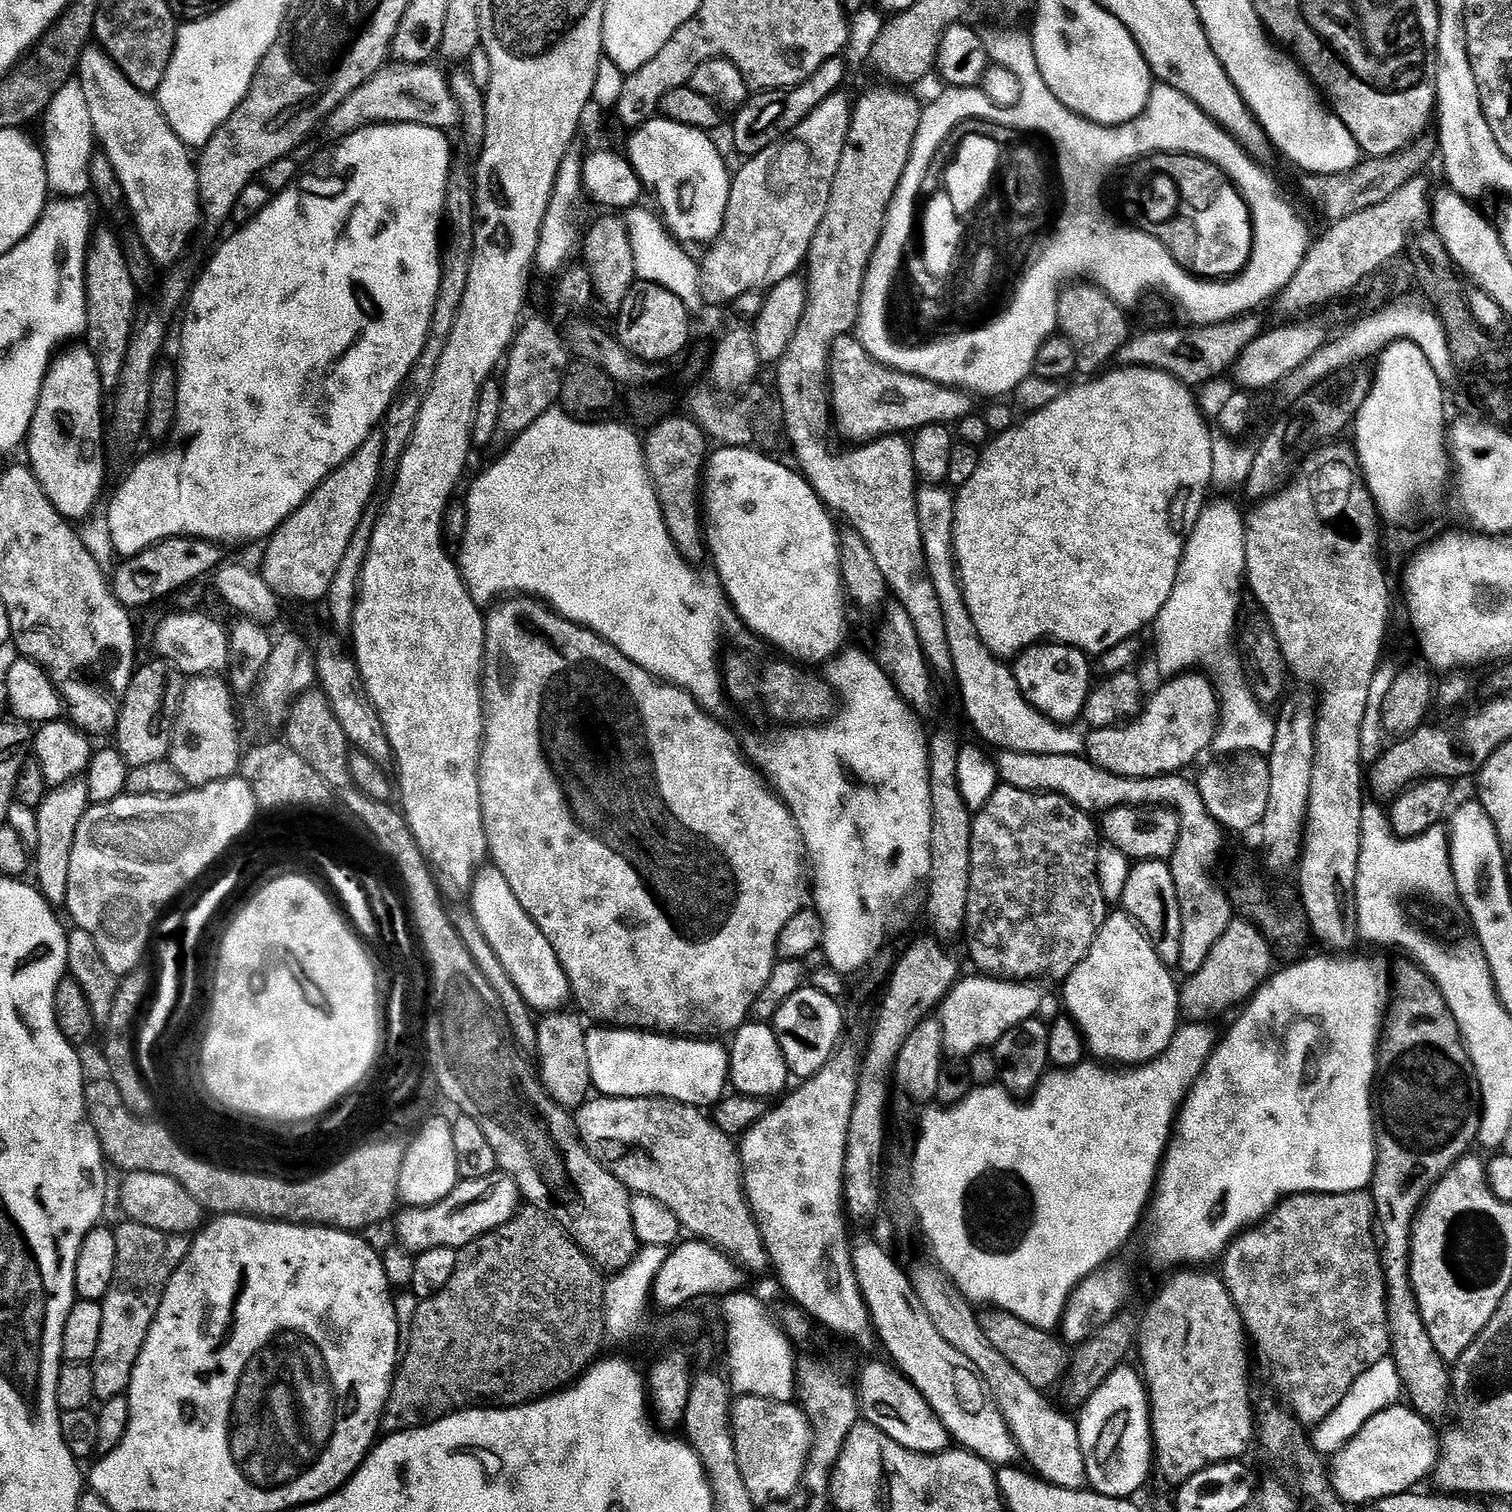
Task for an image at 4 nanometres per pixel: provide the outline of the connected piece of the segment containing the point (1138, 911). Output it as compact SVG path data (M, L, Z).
M1160 858L1133 863L1129 877L1126 878L1122 908L1152 941L1161 961L1169 966L1179 965L1182 950L1182 910L1171 863Z

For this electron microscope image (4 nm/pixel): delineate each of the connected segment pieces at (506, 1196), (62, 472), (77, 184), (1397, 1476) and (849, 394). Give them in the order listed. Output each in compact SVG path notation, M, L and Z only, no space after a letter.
M493 1170L489 1176L476 1176L473 1180L461 1179L456 1189L446 1198L427 1207L408 1206L396 1220L396 1232L408 1248L422 1253L428 1248L461 1249L511 1220L518 1211L522 1197L520 1187L506 1172Z
M72 348L69 352L63 352L48 365L48 372L44 376L36 413L32 418L32 425L28 427L27 463L38 478L46 498L50 498L60 515L69 522L77 522L76 520L91 514L104 486L104 448L96 440L104 440L106 436L106 384L100 375L97 357L93 353L91 356L84 348Z
M69 80L57 89L48 103L47 110L41 115L40 126L44 132L42 147L47 162L49 191L65 199L85 197L91 191L89 166L96 154L96 139L90 106L87 105L86 92L80 81Z
M1397 1402L1374 1414L1349 1444L1335 1453L1333 1460L1336 1461L1330 1464L1332 1488L1349 1505L1367 1505L1387 1496L1413 1491L1435 1473L1442 1456L1438 1432L1436 1436L1428 1418L1420 1416L1413 1407L1402 1405Z
M842 335L832 344L830 412L835 426L837 424L841 434L849 436L852 442L867 442L885 434L896 434L904 430L900 428L915 430L924 424L959 422L973 411L968 396L971 395L965 389L899 372L872 360L851 335Z

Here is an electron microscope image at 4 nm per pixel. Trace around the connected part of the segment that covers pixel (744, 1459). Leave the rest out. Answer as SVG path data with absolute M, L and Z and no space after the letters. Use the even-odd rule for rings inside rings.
M740 1396L731 1405L731 1429L744 1485L753 1497L764 1502L784 1502L795 1497L796 1487L801 1487L806 1475L806 1469L798 1462L813 1455L814 1445L814 1425L799 1403L783 1404L761 1396ZM796 1432L800 1432L800 1448L792 1448Z

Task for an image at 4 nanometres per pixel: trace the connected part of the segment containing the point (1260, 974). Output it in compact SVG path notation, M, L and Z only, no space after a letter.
M1243 918L1232 919L1226 934L1214 942L1206 962L1202 962L1198 971L1187 977L1185 984L1183 981L1180 988L1183 1015L1192 1022L1208 1022L1211 1016L1220 1016L1230 1011L1235 1004L1243 1005L1269 979L1273 971L1272 958L1272 942L1259 932L1258 926Z

